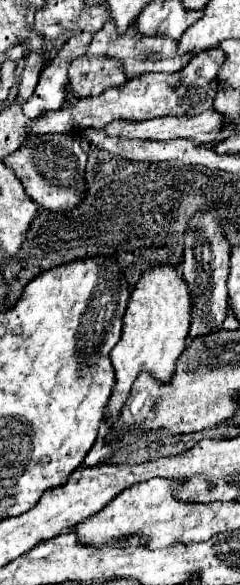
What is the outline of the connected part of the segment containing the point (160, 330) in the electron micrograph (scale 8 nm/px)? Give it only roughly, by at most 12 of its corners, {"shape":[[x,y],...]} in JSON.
{"shape":[[177,266],[143,272],[111,350],[115,422],[135,378],[167,382],[191,294]]}

